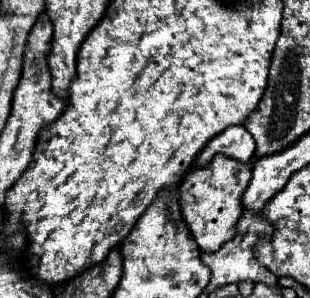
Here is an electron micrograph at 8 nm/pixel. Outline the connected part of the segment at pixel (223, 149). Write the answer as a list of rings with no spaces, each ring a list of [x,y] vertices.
[[[231,125],[229,129],[225,129],[225,133],[219,133],[213,141],[209,141],[209,145],[205,145],[195,165],[207,165],[209,157],[213,157],[215,153],[223,153],[227,157],[249,163],[255,155],[255,139],[243,125]]]

